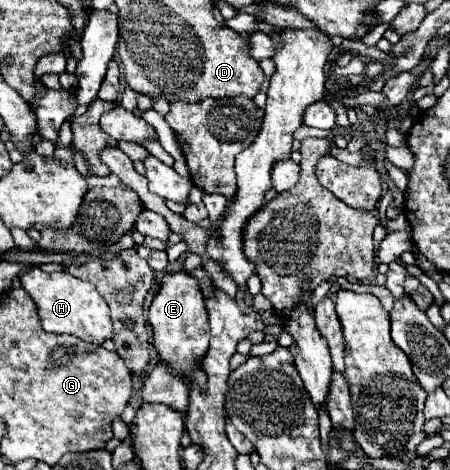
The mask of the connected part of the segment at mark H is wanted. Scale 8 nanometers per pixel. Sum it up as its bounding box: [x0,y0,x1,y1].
[21,267,113,345]

